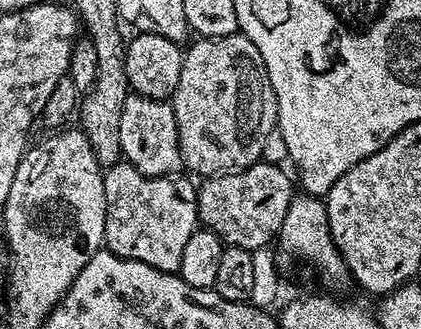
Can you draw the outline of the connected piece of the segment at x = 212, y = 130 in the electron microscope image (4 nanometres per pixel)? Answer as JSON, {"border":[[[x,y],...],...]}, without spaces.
{"border":[[[241,31],[192,41],[183,52],[180,83],[172,98],[183,166],[201,175],[246,169],[261,158],[264,139],[278,123],[278,104],[264,59]]]}

